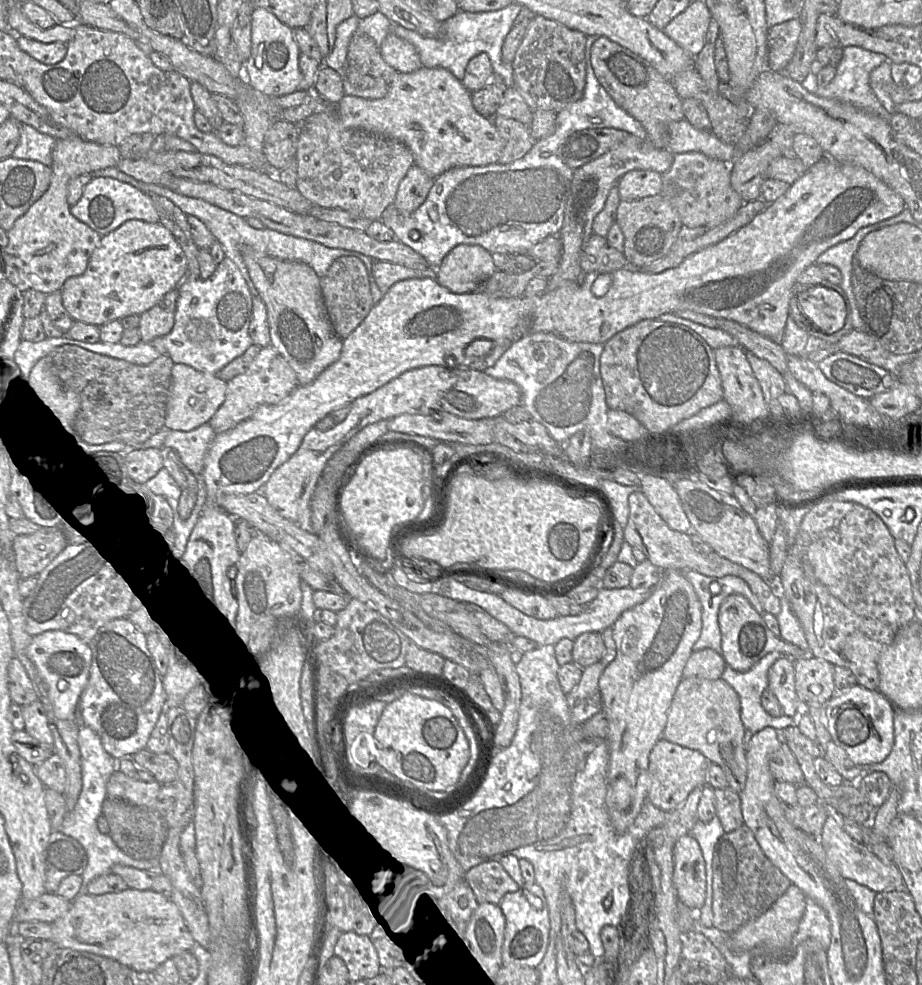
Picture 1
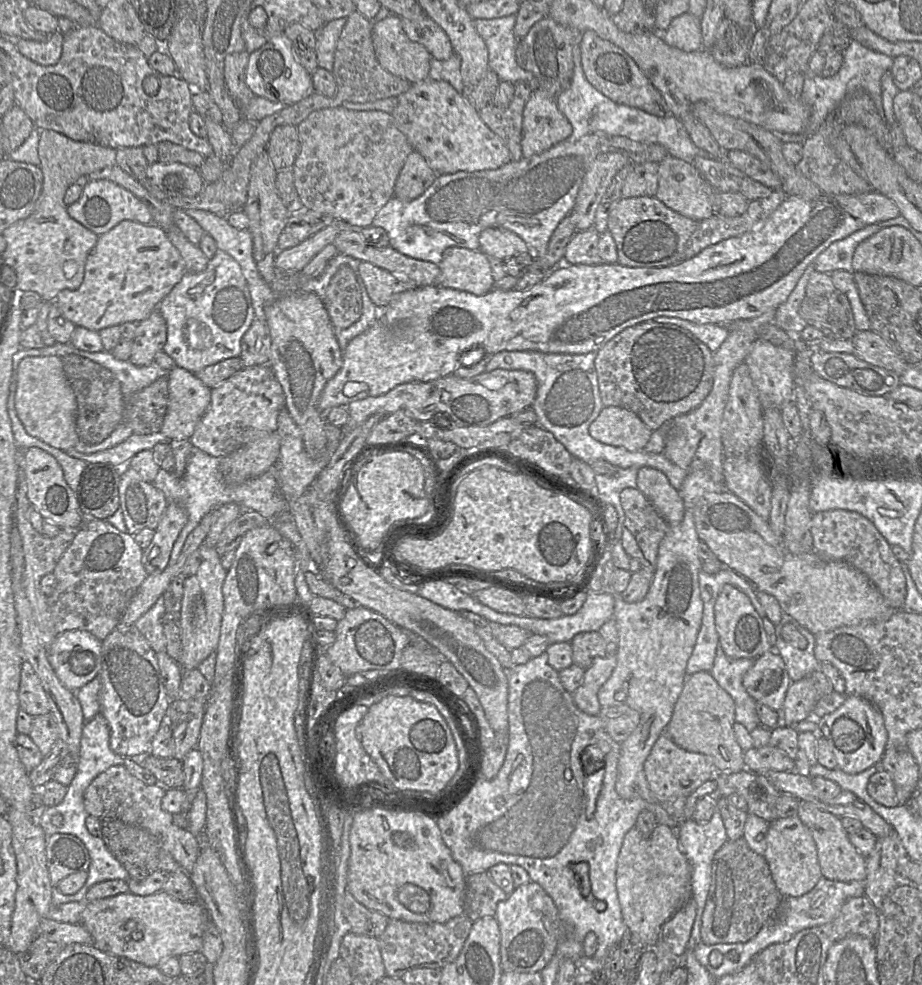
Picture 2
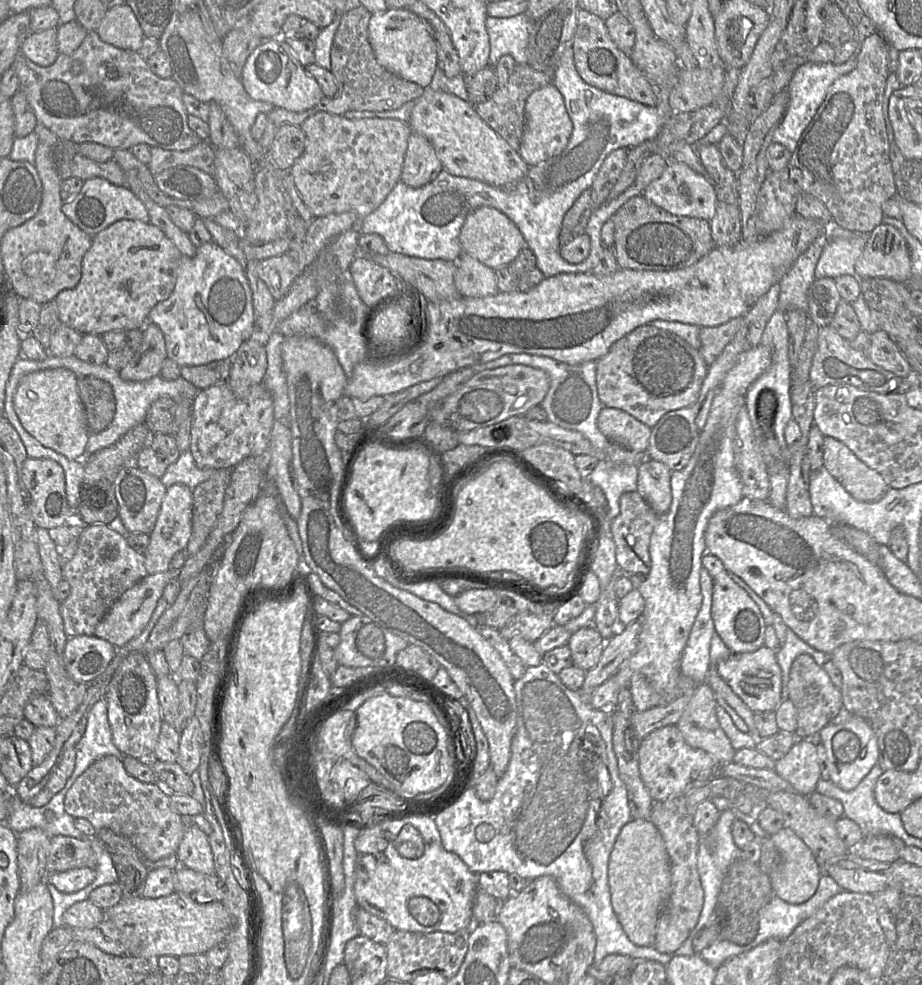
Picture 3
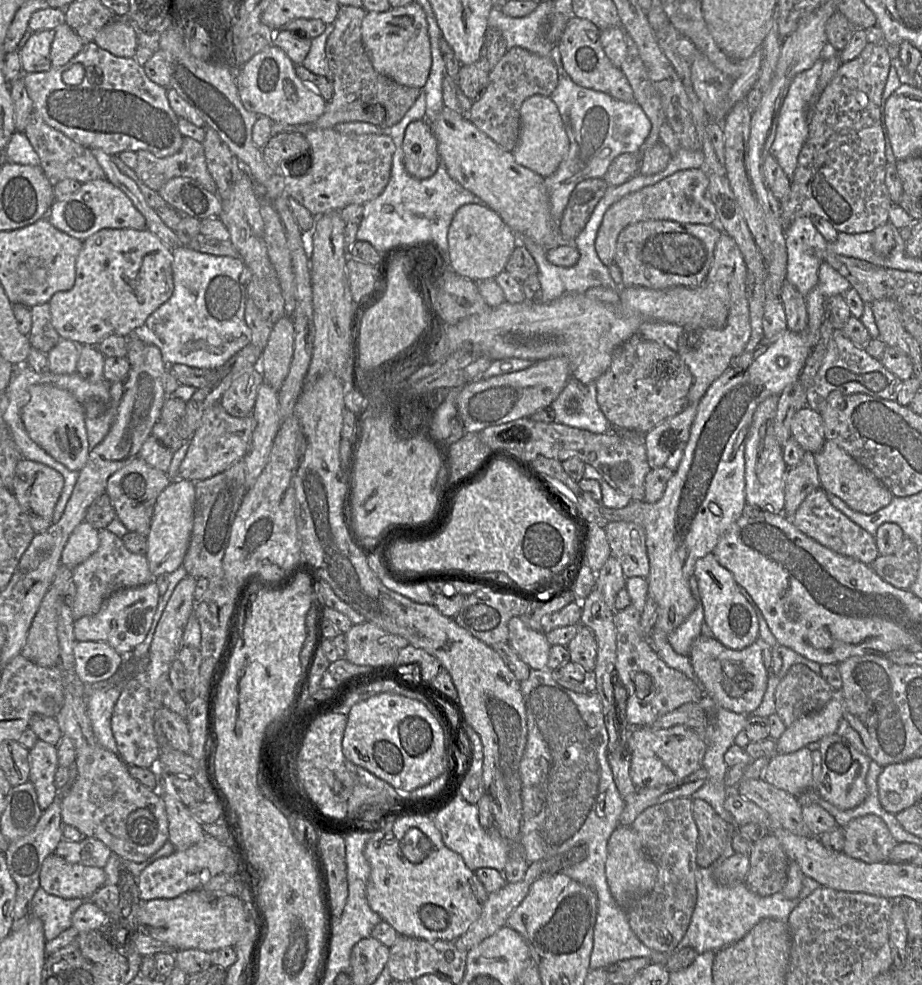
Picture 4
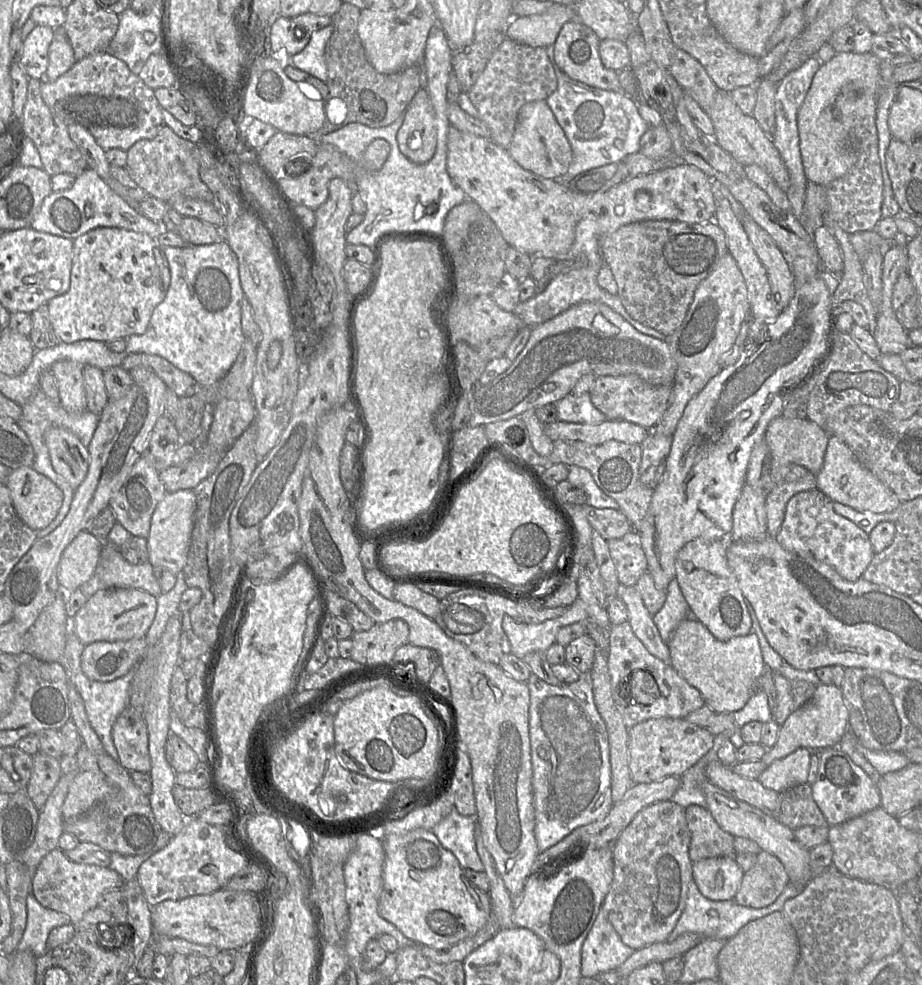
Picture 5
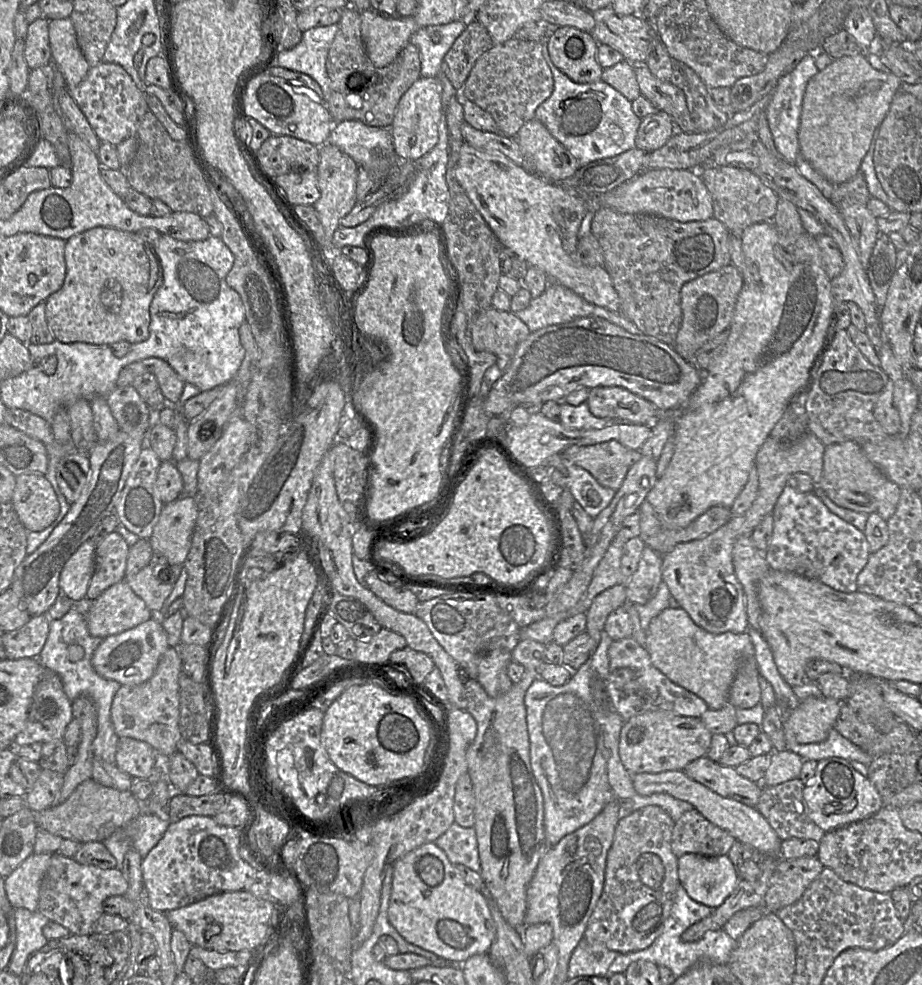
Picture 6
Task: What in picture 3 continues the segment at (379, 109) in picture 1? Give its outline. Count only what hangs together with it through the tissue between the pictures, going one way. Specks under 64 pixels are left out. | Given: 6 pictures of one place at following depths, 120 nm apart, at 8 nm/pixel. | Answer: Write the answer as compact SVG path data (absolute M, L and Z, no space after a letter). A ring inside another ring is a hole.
M427 86L415 101L409 126L412 132L429 140L443 170L449 174L479 180L496 187L513 186L527 174L529 165L522 160L518 151L513 150L477 115L468 100Z

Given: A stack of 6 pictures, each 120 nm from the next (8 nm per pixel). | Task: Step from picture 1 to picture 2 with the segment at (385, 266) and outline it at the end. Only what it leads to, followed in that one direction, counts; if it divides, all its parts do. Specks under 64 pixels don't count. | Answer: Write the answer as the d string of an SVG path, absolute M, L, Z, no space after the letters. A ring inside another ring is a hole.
M361 261L358 271L369 297L378 308L387 306L395 295L418 288L414 282L402 282L387 270L369 262Z

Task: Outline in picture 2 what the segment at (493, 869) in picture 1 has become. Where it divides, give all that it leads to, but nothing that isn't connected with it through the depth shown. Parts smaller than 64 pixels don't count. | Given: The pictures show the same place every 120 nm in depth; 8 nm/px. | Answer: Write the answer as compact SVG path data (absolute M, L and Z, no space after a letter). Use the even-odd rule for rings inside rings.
M488 872L467 875L465 913L473 922L484 917L495 917L498 904L508 896L493 882Z

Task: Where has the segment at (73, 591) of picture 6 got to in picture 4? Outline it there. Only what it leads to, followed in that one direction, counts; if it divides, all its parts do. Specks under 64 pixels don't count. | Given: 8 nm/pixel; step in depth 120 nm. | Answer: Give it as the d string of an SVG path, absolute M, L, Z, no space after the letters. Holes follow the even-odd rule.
M86 521L80 523L71 533L61 554L60 562L69 569L89 558L100 545L98 530Z

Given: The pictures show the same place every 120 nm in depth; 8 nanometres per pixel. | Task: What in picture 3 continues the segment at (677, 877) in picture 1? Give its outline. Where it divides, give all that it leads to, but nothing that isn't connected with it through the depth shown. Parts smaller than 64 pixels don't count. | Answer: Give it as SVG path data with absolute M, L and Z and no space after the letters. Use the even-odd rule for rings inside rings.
M631 819L621 829L609 857L608 881L613 910L630 941L653 946L656 923L671 892L671 871L661 833L649 819Z

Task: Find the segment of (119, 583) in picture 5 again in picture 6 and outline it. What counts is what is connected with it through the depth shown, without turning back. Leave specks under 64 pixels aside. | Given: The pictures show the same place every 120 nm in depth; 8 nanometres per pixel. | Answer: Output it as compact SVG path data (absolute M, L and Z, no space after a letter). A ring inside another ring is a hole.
M148 564L133 576L125 576L132 591L139 596L151 612L160 611L175 584L162 583L153 574L153 564Z

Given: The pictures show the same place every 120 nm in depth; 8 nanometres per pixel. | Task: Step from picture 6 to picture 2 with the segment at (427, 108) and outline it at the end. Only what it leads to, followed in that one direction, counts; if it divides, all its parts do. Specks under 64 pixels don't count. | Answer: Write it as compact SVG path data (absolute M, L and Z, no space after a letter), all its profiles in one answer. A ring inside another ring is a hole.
M413 150L396 180L394 196L403 202L410 202L420 197L433 184L437 176L425 158Z

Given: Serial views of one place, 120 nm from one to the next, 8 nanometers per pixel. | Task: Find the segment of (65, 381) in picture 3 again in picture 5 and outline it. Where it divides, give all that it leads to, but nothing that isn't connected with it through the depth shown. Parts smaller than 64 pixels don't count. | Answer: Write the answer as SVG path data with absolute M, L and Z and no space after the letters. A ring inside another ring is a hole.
M57 426L49 427L44 432L44 442L53 469L76 490L88 472L88 448L71 431Z

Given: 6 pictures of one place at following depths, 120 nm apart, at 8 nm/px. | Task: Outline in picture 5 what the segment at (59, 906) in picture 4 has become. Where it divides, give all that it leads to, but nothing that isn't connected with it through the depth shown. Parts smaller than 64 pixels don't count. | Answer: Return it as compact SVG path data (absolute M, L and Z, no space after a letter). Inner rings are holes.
M29 893L26 899L27 922L25 931L16 951L30 950L36 957L47 951L47 939L50 931L58 926L69 924L67 914L45 908Z

